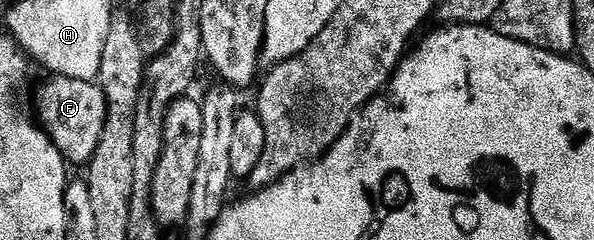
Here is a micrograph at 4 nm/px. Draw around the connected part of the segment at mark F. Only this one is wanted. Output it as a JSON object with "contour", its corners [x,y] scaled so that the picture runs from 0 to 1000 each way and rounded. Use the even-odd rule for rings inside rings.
{"contour":[[[93,313],[79,329],[82,338],[61,388],[59,483],[116,692],[146,692],[165,629],[165,579],[172,579],[172,529],[182,475],[175,358],[162,338]]]}

